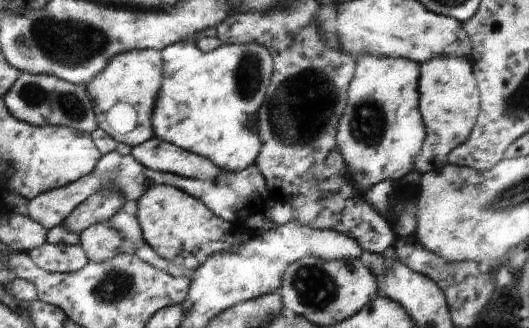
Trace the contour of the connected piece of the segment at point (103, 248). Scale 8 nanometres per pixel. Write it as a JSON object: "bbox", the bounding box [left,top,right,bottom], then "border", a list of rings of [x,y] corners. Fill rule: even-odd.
{"bbox":[81,220,126,262],"border":[[[104,220],[88,228],[81,245],[90,262],[106,262],[122,254],[120,246],[124,240],[126,238]]]}

